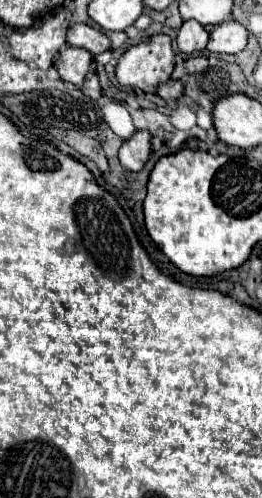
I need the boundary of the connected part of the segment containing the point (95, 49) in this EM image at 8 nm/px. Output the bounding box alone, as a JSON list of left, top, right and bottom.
[66,25,112,55]

